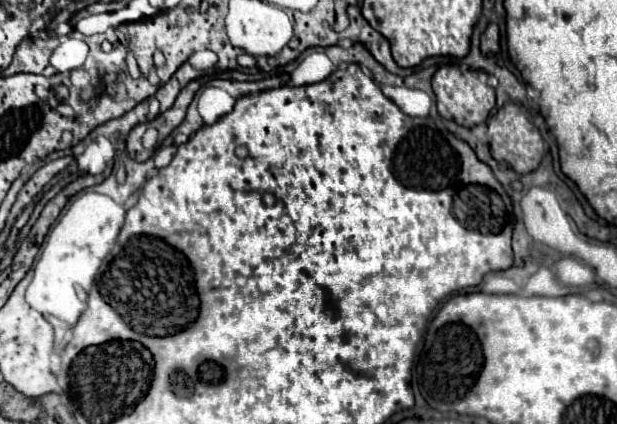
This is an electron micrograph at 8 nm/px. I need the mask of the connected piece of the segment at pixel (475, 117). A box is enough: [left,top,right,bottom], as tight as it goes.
[432,65,496,127]

